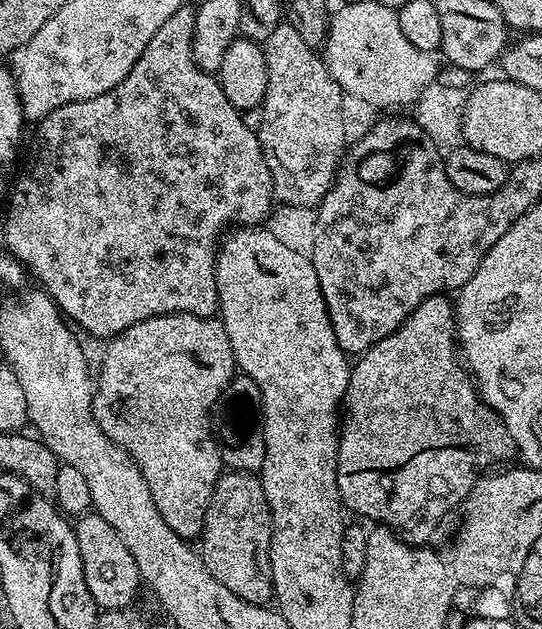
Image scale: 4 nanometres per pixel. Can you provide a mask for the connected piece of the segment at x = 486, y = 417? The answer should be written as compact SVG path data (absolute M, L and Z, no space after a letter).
M447 294L443 295L431 295L430 297L426 297L426 301L422 301L422 305L418 305L418 309L414 309L414 313L410 313L410 317L406 320L405 323L399 329L397 329L394 333L390 333L390 337L382 337L382 341L378 341L373 347L371 347L368 351L363 352L351 364L349 373L348 373L348 388L346 389L346 393L344 394L344 401L342 404L342 418L338 423L338 438L340 440L340 444L338 445L338 461L336 462L336 476L338 477L338 489L340 490L340 501L341 504L345 508L348 507L353 511L356 515L365 515L368 519L373 519L371 522L373 524L379 525L381 527L388 527L390 530L396 532L397 535L400 536L401 539L404 540L405 543L410 543L413 545L424 545L429 542L428 539L432 535L432 530L436 527L436 522L439 521L440 518L443 517L444 514L447 513L451 507L459 508L461 504L463 504L465 494L472 489L472 485L474 482L474 474L472 475L472 470L475 467L484 467L480 469L492 469L497 465L503 464L505 461L503 459L508 459L511 455L515 456L517 454L516 446L514 445L514 437L510 437L510 433L504 428L504 423L500 420L500 414L498 414L494 409L490 409L484 403L484 400L480 398L479 391L476 390L475 382L471 375L468 373L467 367L464 366L459 354L458 354L458 344L456 341L456 316L454 314L454 303L451 298Z

